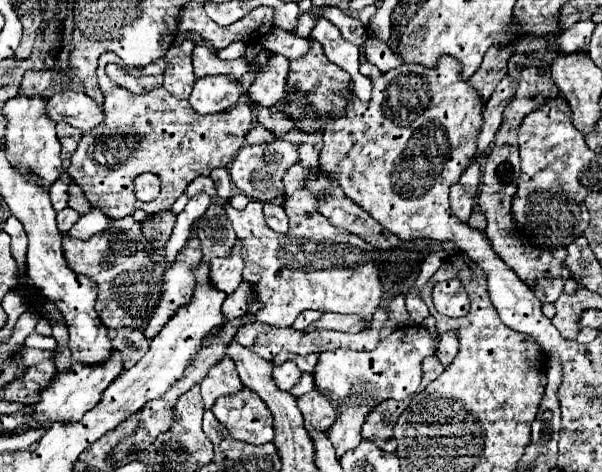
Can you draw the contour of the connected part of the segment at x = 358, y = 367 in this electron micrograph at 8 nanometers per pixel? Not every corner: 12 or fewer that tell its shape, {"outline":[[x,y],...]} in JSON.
{"outline":[[401,326],[371,352],[323,352],[315,386],[339,408],[327,436],[353,450],[363,418],[421,384],[435,342]]}

